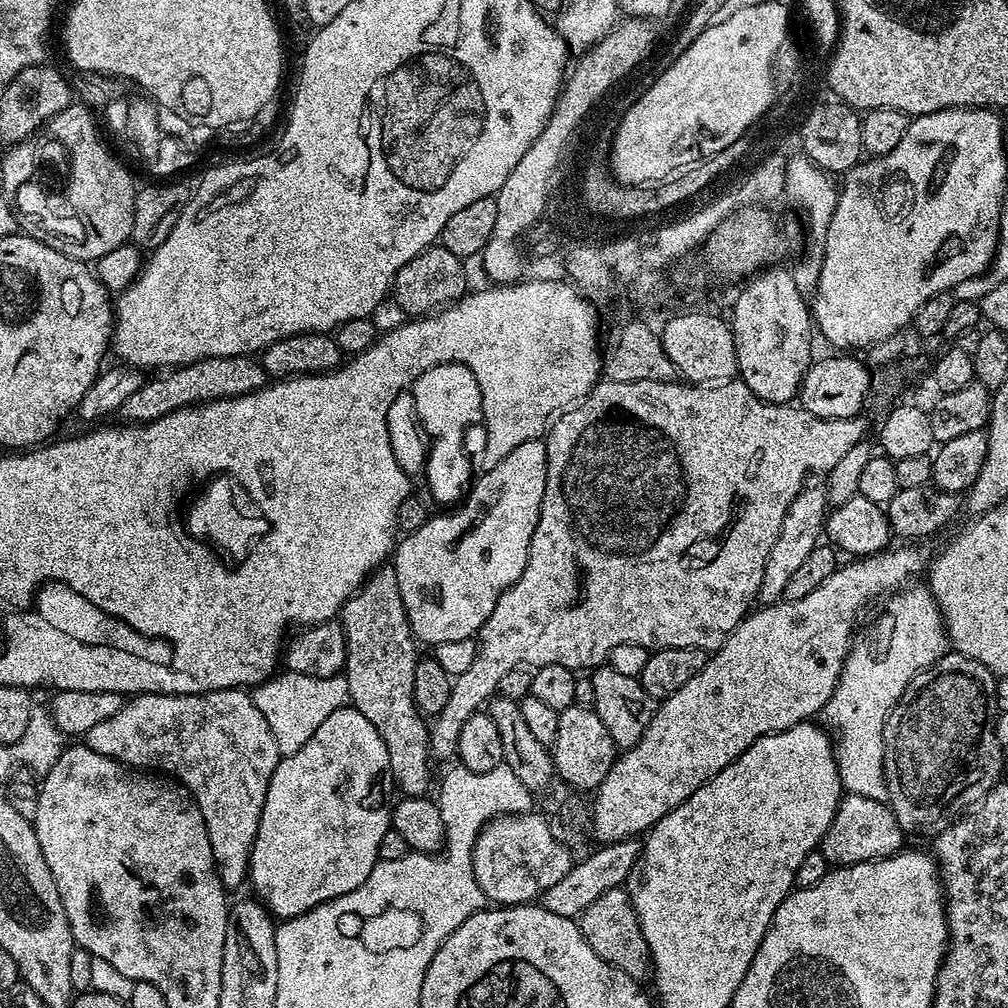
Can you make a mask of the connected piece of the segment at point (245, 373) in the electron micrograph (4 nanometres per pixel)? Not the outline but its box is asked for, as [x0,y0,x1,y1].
[119,356,270,424]

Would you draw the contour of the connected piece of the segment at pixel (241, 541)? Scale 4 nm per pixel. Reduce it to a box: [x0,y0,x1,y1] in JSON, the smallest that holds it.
[186,474,268,558]

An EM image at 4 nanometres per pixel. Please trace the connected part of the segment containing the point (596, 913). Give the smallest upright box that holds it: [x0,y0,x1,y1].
[578,887,653,982]

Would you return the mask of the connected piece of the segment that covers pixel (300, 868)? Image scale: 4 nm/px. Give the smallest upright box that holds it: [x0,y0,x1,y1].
[248,706,394,920]

